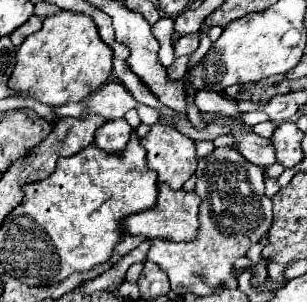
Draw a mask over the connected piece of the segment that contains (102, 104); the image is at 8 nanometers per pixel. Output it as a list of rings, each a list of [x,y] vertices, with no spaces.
[[[109,82],[105,88],[97,90],[87,102],[67,102],[63,106],[55,106],[53,114],[57,118],[63,116],[81,116],[81,114],[101,114],[107,120],[123,118],[125,112],[135,108],[135,100],[127,94],[127,88],[119,82]]]

